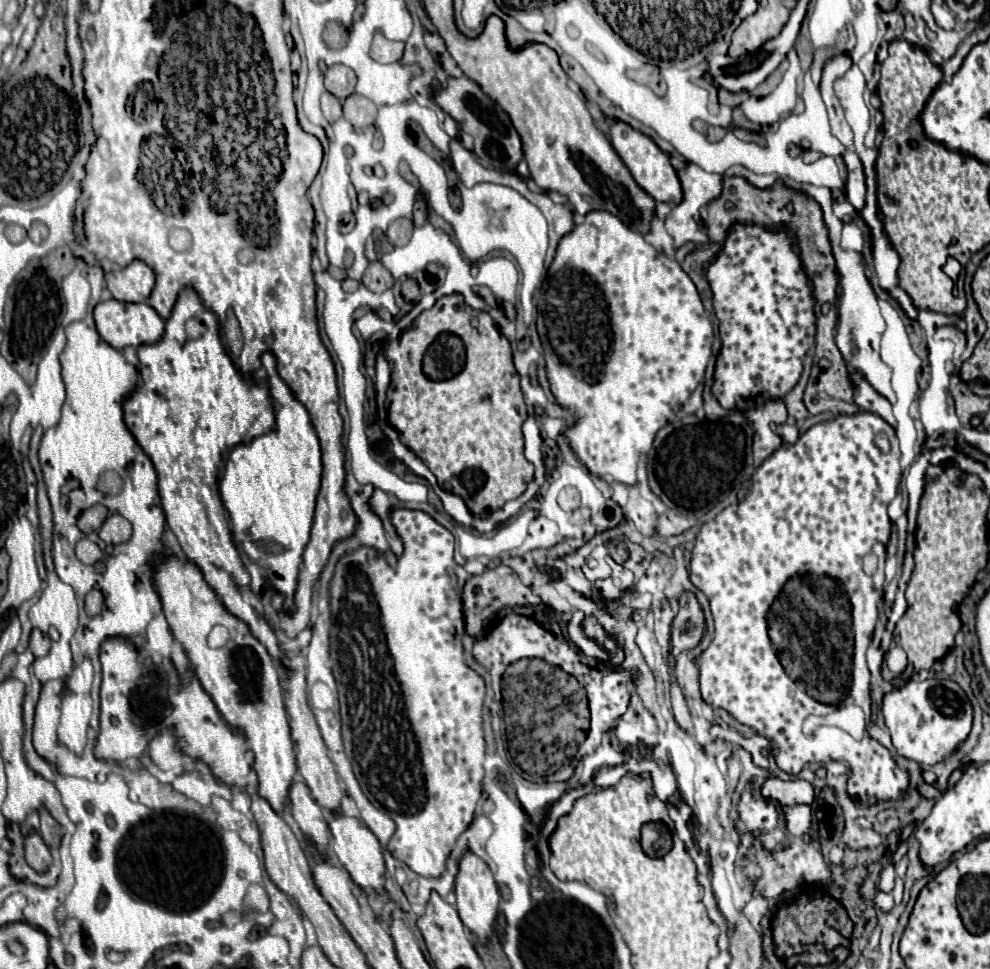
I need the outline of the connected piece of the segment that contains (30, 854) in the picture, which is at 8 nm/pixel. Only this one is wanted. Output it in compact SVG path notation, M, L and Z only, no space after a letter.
M31 834L25 840L25 858L29 862L29 866L37 872L47 872L53 864L53 858L49 854L49 848L45 846L43 838L37 834Z

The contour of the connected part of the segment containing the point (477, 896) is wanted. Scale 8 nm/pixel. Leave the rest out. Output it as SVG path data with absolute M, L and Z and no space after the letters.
M465 852L459 860L459 868L457 868L457 876L455 876L455 896L457 896L457 910L459 910L463 924L473 932L473 936L479 942L485 942L489 938L489 934L493 932L501 896L499 896L499 890L497 890L497 884L495 884L495 878L493 878L489 866L473 852Z

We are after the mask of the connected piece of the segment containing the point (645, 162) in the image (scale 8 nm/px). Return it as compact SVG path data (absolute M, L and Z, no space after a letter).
M611 120L609 124L609 136L611 136L611 144L615 148L615 152L619 154L619 158L625 162L625 166L629 168L629 172L633 174L635 182L647 192L651 194L655 200L659 202L667 202L667 204L679 204L681 202L681 182L677 180L677 172L671 166L669 158L665 152L659 150L659 146L645 136L643 132L631 128L629 124L621 122L621 120Z

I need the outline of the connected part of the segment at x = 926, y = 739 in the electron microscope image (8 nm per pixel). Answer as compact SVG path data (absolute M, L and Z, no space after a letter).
M929 678L923 682L909 680L905 686L887 692L883 696L883 716L897 754L923 766L933 766L967 738L973 710L957 682Z

